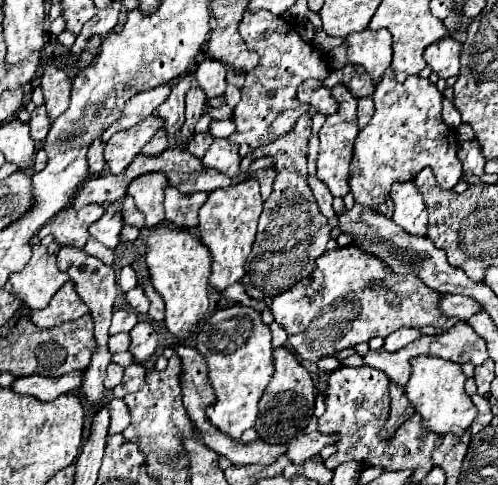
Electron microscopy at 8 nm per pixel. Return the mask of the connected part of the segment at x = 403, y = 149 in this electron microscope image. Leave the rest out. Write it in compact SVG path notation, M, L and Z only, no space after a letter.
M388 68L382 76L382 80L378 82L376 90L374 90L374 116L370 120L370 124L360 130L356 142L354 142L354 156L350 162L350 192L354 194L354 200L358 204L366 204L370 208L376 208L378 204L384 202L384 198L388 196L390 188L394 182L408 182L412 180L422 168L432 168L434 176L438 180L440 188L452 188L460 174L460 160L456 156L458 148L458 140L456 140L456 132L450 130L440 116L442 110L442 94L436 90L436 86L420 76L408 76L404 82L396 82L396 78L392 76L392 68Z

